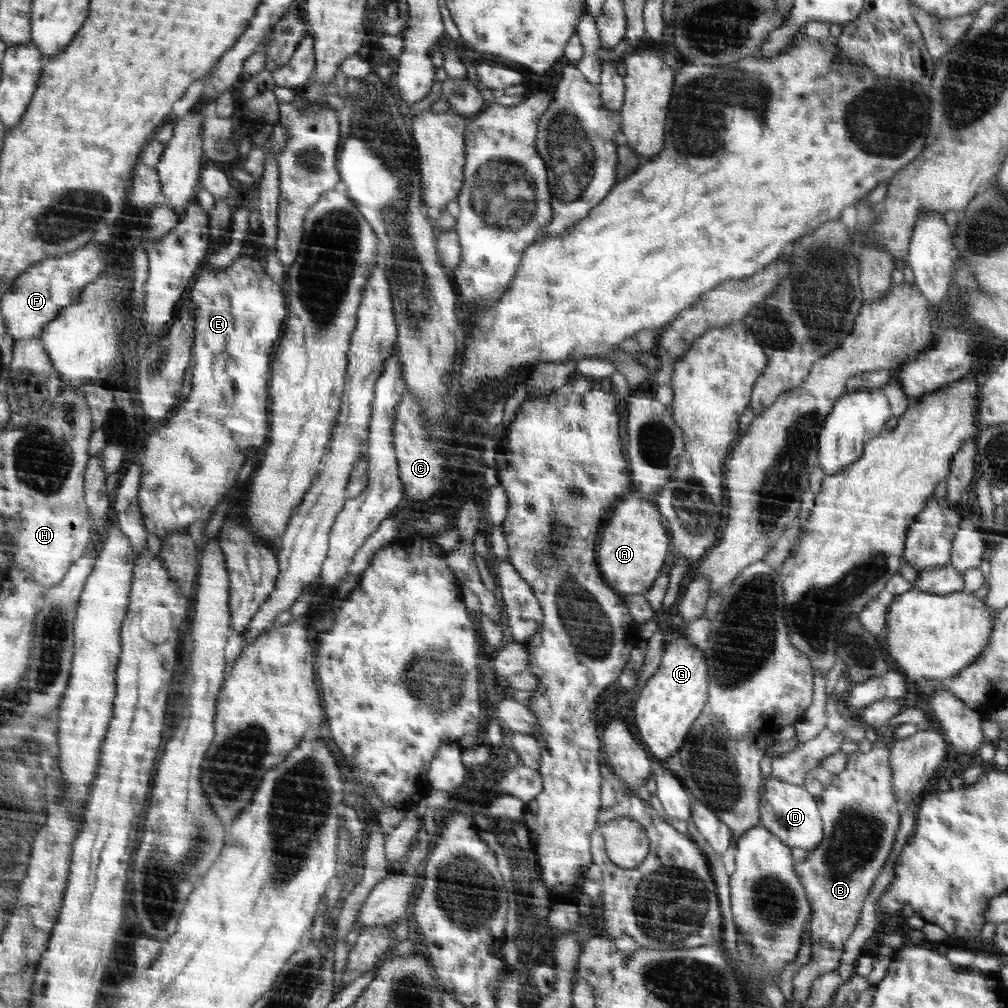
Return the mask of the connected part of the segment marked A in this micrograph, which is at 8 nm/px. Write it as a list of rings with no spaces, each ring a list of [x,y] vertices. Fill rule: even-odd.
[[[628,498],[614,508],[602,532],[602,574],[606,582],[626,595],[644,595],[658,578],[660,566],[667,560],[670,548],[668,534],[662,526],[662,516],[656,506],[644,498]]]

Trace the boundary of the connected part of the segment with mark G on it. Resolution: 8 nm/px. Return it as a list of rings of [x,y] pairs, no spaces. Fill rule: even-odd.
[[[682,634],[676,640],[667,641],[658,670],[646,681],[633,704],[638,736],[660,762],[683,748],[694,722],[706,706],[708,683],[703,649],[690,644]]]

